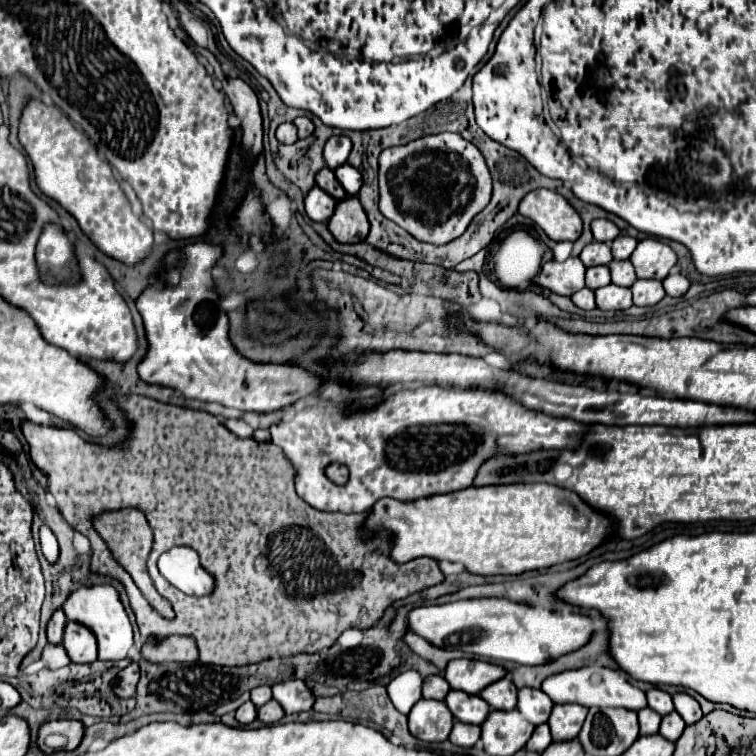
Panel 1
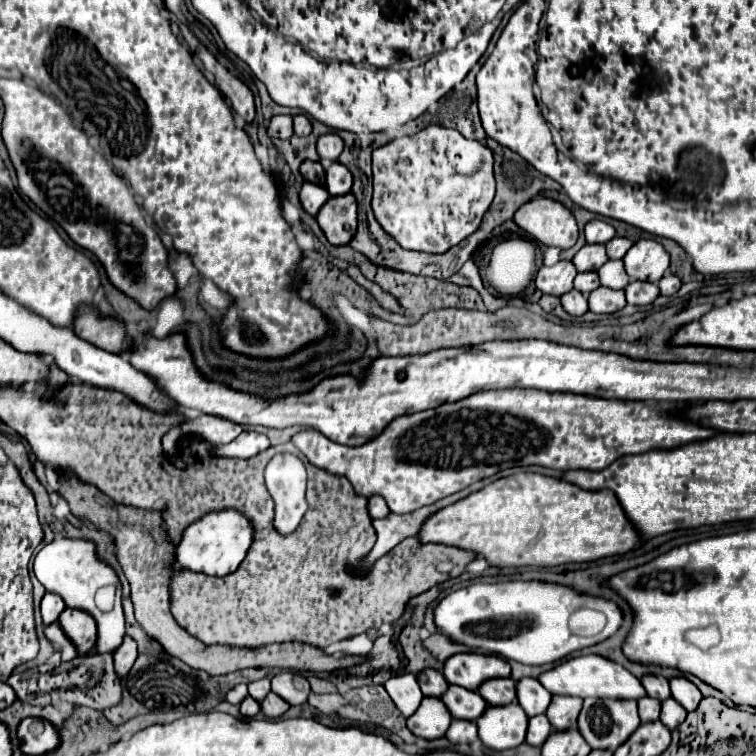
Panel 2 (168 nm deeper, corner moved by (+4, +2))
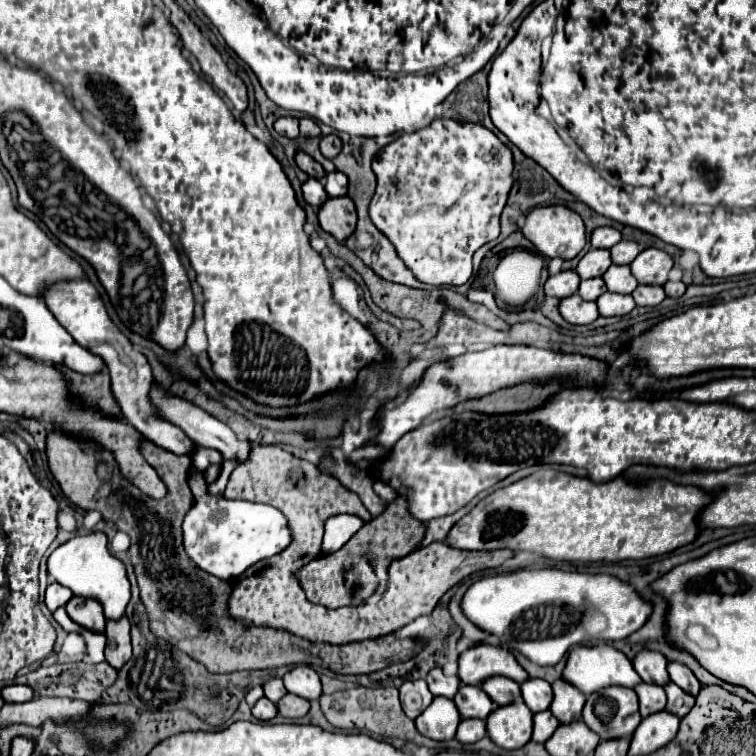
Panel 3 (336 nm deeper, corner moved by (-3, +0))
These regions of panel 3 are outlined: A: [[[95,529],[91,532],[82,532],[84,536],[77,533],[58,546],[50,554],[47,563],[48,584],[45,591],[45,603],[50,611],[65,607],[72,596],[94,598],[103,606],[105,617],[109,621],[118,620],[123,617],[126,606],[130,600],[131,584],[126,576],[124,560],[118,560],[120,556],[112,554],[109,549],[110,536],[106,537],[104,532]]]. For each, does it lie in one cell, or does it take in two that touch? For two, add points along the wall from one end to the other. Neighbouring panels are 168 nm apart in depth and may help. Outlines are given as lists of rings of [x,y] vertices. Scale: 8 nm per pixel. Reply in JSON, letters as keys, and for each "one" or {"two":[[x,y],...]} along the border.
{"A":{"two":[[50,582],[56,581],[61,583],[74,595]]}}

